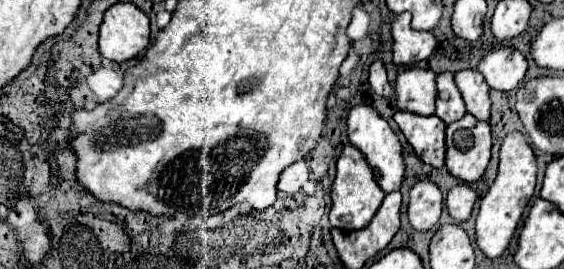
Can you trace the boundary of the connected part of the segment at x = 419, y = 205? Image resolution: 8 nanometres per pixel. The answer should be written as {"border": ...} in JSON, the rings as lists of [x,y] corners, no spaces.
{"border":[[[418,181],[410,189],[408,221],[418,231],[432,229],[442,213],[442,193],[432,181]]]}

